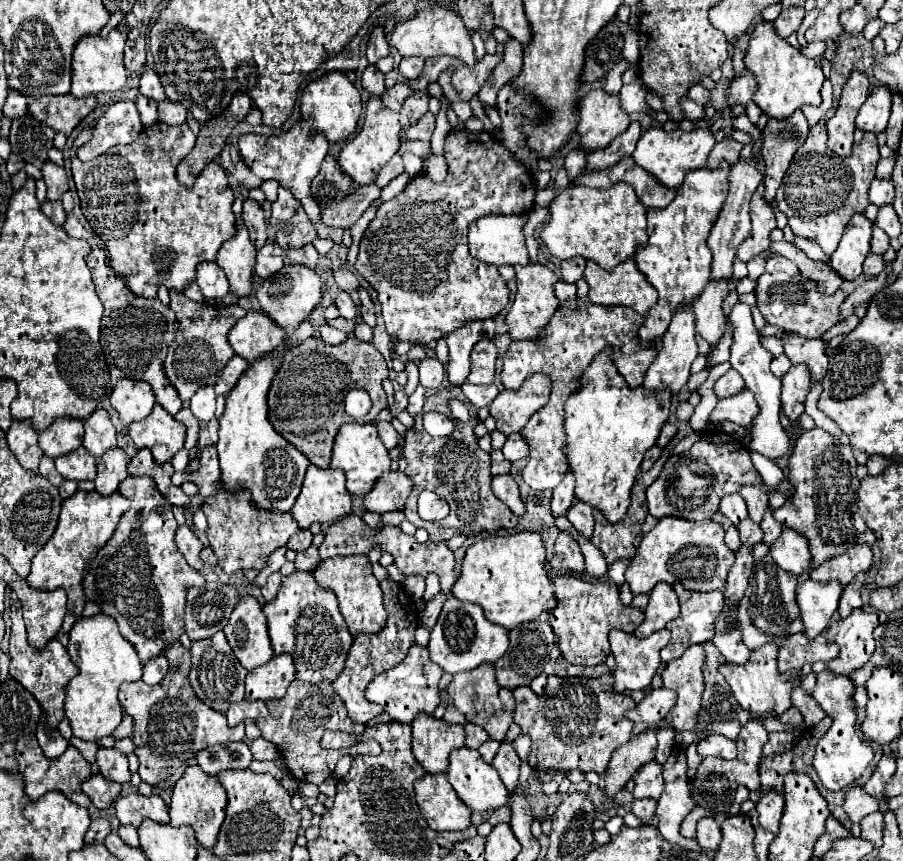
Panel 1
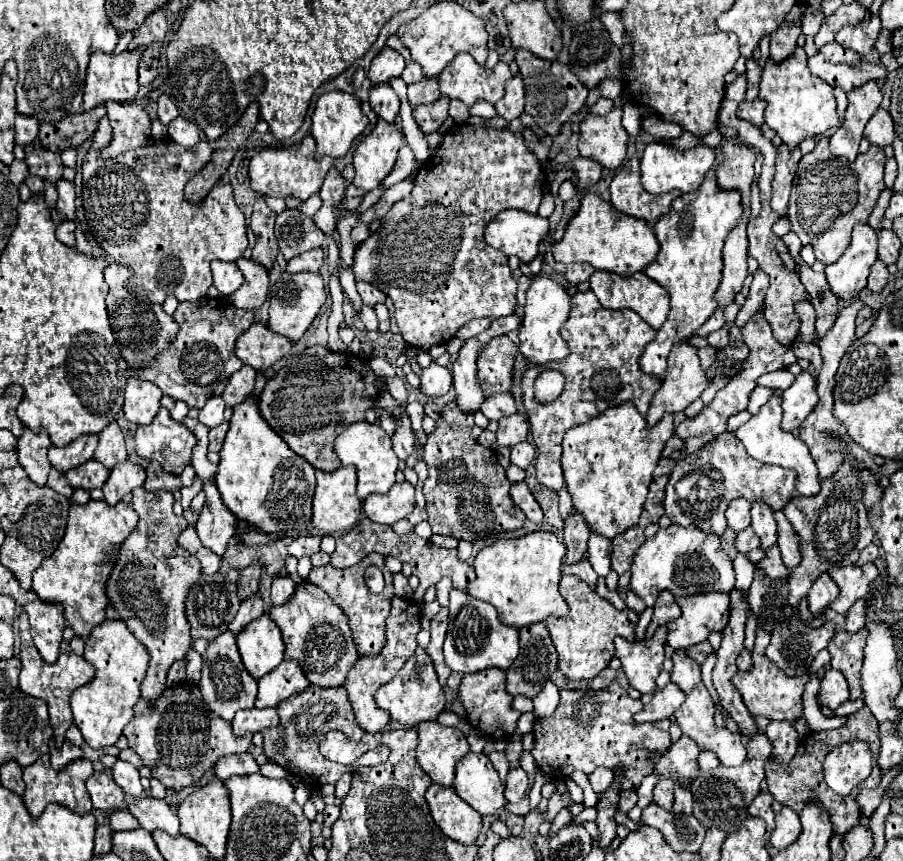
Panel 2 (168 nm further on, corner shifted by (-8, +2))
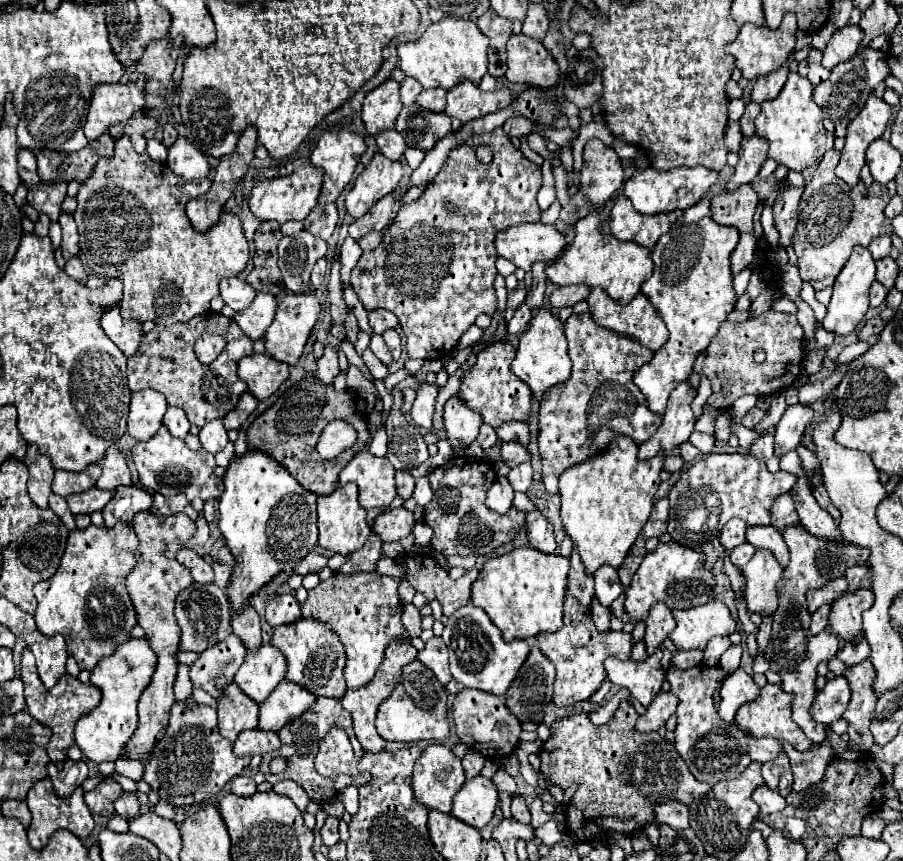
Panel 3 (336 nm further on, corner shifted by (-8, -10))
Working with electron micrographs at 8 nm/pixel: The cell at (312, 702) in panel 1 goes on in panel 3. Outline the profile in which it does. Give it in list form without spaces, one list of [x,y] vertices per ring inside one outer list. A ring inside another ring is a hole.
[[[318,697],[318,699],[316,699],[316,703],[314,703],[314,705],[312,705],[312,707],[310,707],[310,709],[308,709],[302,717],[298,717],[296,721],[292,721],[292,723],[288,723],[288,725],[284,725],[284,727],[278,731],[280,741],[282,741],[282,747],[280,747],[276,753],[272,753],[272,755],[270,755],[270,753],[262,755],[260,771],[264,773],[266,781],[274,785],[274,783],[278,783],[278,781],[292,779],[292,781],[296,781],[300,787],[304,787],[304,789],[306,789],[306,793],[310,795],[310,799],[312,799],[312,801],[316,801],[316,803],[320,803],[320,801],[324,803],[324,801],[332,799],[332,797],[334,797],[334,795],[336,795],[342,787],[346,787],[346,785],[362,785],[362,783],[368,783],[368,781],[370,781],[370,773],[360,773],[360,775],[352,776],[341,774],[332,777],[324,777],[316,773],[316,769],[314,769],[314,749],[318,749],[318,743],[324,739],[324,735],[326,735],[332,727],[342,727],[342,729],[348,733],[350,743],[352,743],[352,747],[354,747],[354,753],[356,753],[356,757],[360,759],[360,757],[364,755],[364,749],[362,749],[360,741],[356,739],[356,735],[354,735],[354,731],[352,731],[352,719],[350,719],[350,713],[342,709],[340,699]],[[276,755],[282,755],[282,757],[288,757],[288,759],[290,759],[288,771],[284,771],[282,775],[272,775],[272,773],[270,773],[270,769],[268,769],[270,759],[272,759],[272,757],[276,757]]]

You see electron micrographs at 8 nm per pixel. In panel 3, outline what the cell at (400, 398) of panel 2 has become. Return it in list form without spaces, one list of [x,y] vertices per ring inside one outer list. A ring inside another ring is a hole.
[[[392,389],[392,409],[386,419],[388,431],[388,459],[394,469],[414,469],[428,459],[428,447],[414,425],[402,413],[402,391]]]

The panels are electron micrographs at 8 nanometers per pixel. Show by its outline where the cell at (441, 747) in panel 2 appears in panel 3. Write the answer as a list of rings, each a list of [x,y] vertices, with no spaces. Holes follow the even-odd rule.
[[[440,743],[428,745],[414,765],[414,775],[412,775],[414,795],[428,809],[438,809],[442,813],[450,813],[452,797],[456,795],[456,791],[462,787],[464,781],[466,781],[466,773],[460,763],[460,757],[456,757],[448,745],[440,745]]]

